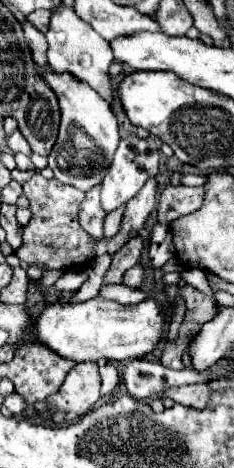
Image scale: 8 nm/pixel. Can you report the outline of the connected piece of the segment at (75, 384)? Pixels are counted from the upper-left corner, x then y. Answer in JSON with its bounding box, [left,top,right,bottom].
[35,362,101,422]

